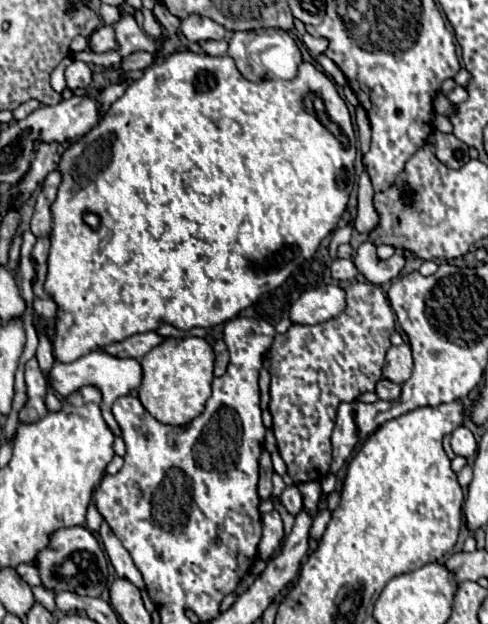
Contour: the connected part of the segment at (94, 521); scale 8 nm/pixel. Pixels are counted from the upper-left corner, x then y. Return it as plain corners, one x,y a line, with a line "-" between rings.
90,503
90,507
88,507
88,521
86,521
86,527
90,529
90,531
98,531
100,529
100,523
102,523
102,515
96,511
96,507
94,507
94,503

